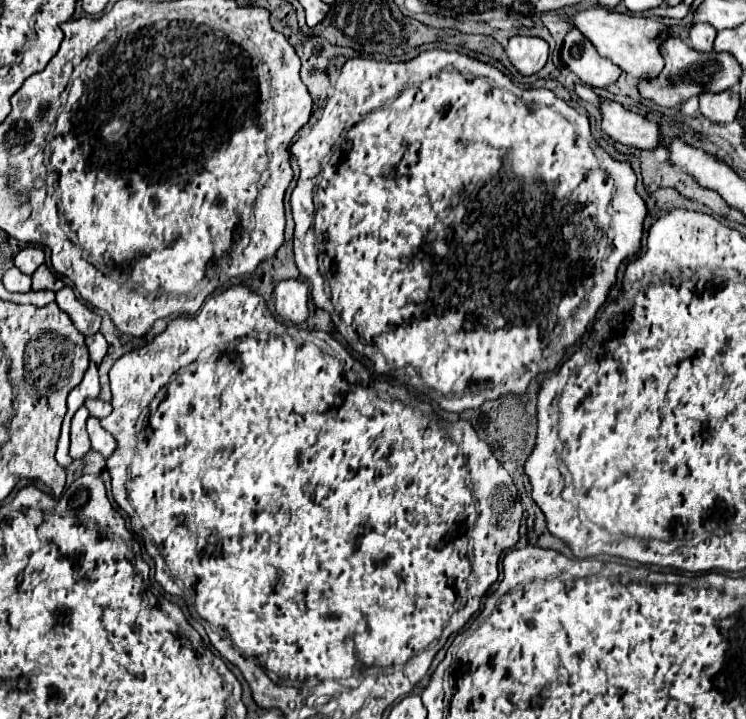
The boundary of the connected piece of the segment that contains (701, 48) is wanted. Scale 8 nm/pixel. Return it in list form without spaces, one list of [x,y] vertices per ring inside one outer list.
[[[693,24],[691,28],[691,48],[697,52],[711,52],[717,30],[711,24]]]

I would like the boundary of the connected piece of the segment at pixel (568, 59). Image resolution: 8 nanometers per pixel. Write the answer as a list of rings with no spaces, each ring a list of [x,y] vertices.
[[[571,28],[565,36],[561,60],[565,68],[577,74],[583,84],[593,88],[607,88],[621,74],[621,68],[617,68],[617,64],[611,60],[599,56],[593,44],[589,44],[589,40],[585,40],[585,36],[581,36],[581,32],[575,28]]]

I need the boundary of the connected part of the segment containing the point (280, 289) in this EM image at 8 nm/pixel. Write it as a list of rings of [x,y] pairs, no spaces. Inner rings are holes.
[[[283,280],[275,288],[275,312],[293,324],[309,316],[309,286],[301,280]]]

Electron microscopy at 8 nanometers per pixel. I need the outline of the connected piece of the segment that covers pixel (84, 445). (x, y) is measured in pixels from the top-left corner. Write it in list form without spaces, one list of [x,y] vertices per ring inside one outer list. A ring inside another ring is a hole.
[[[83,406],[81,410],[77,410],[77,414],[73,416],[73,422],[71,422],[71,458],[83,458],[89,448],[91,448],[91,442],[89,442],[89,436],[87,436],[87,430],[85,430],[85,422],[89,418],[89,410]]]

